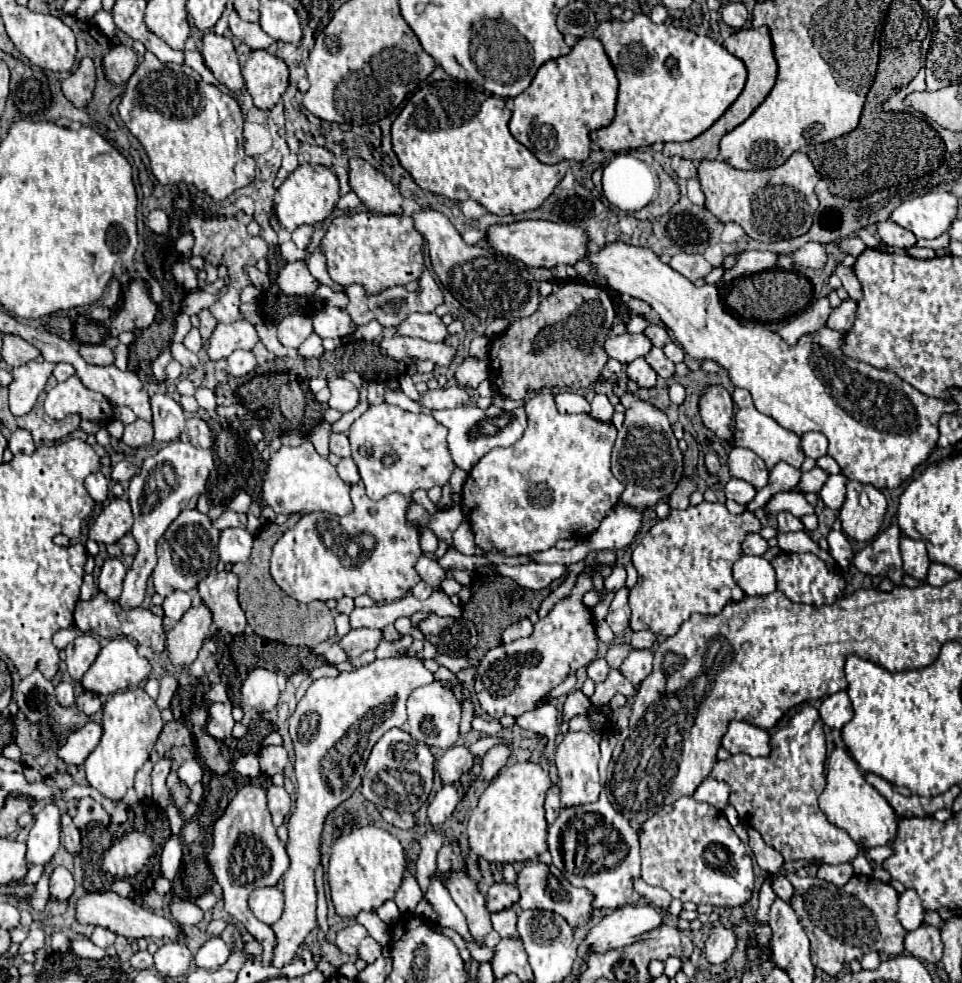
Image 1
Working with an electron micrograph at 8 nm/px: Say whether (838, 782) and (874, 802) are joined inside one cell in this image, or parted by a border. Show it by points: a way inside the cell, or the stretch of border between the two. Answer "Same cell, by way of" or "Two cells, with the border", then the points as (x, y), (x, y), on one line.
Same cell, by way of (856, 796)

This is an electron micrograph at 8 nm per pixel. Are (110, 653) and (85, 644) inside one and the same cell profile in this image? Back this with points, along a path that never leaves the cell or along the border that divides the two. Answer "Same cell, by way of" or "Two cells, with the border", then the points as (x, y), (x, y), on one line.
Two cells, with the border (80, 683), (81, 678), (97, 659), (103, 644)

